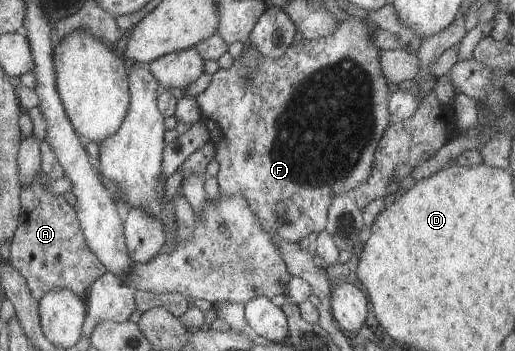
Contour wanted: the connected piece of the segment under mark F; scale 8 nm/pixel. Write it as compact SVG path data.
M351 16L349 19L338 22L337 30L331 36L311 40L302 38L299 44L291 45L278 59L263 56L256 48L246 46L239 59L234 61L233 66L215 72L206 89L194 98L201 111L201 118L203 118L201 122L211 130L210 140L214 142L215 159L219 163L216 178L220 196L243 195L248 200L252 213L258 218L261 228L276 239L299 243L309 234L323 231L328 221L328 208L333 198L351 194L371 174L379 141L386 128L394 121L388 109L390 97L388 82L382 75L379 64L381 51L372 41L372 32L375 29L380 28L369 18L360 20L358 17Z

